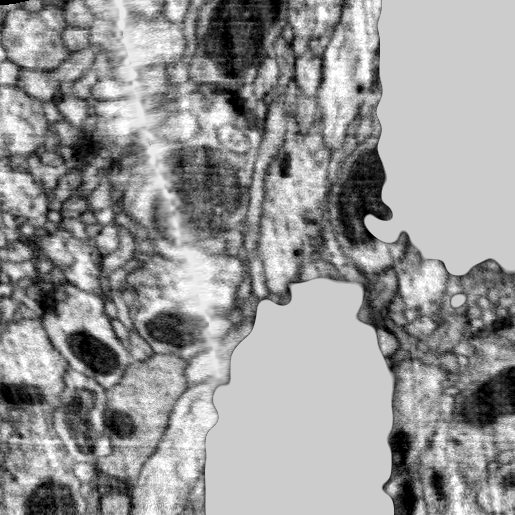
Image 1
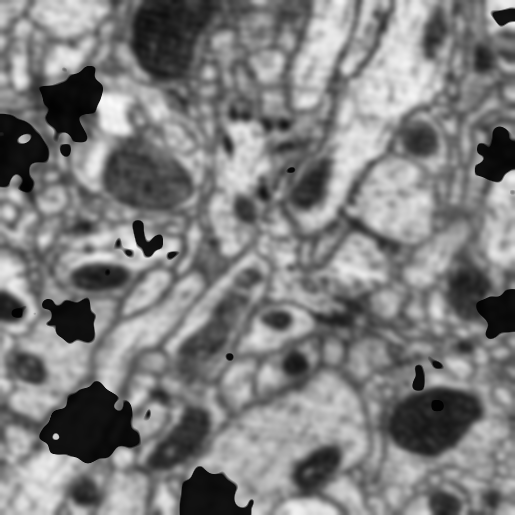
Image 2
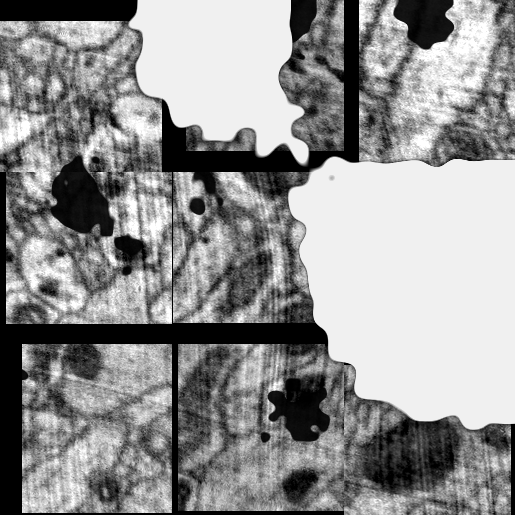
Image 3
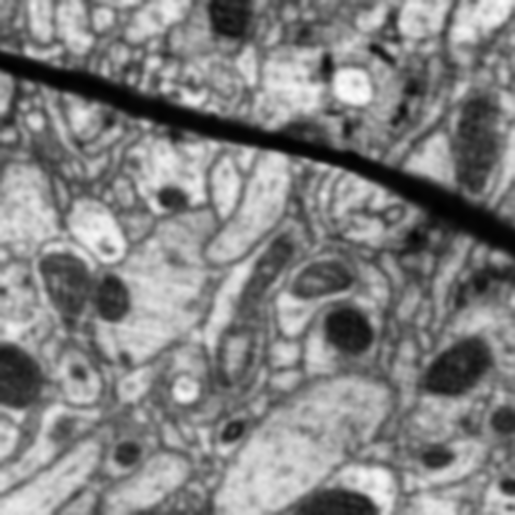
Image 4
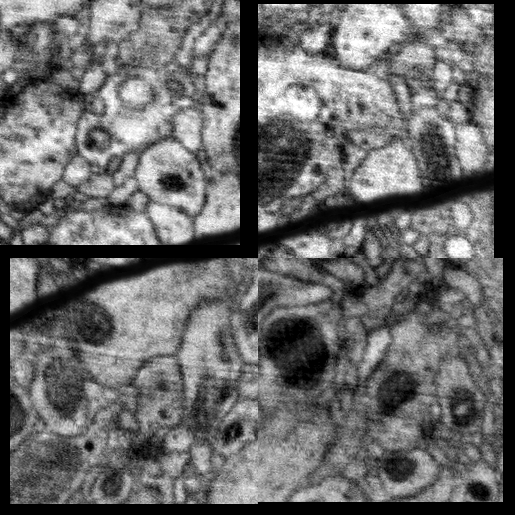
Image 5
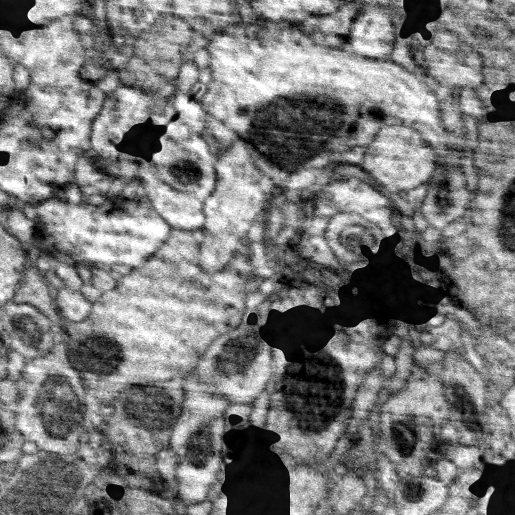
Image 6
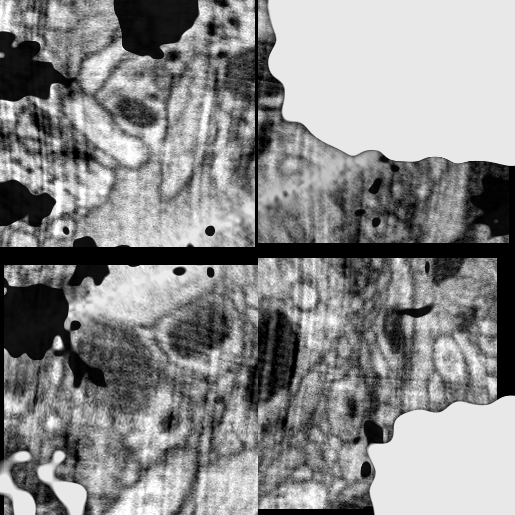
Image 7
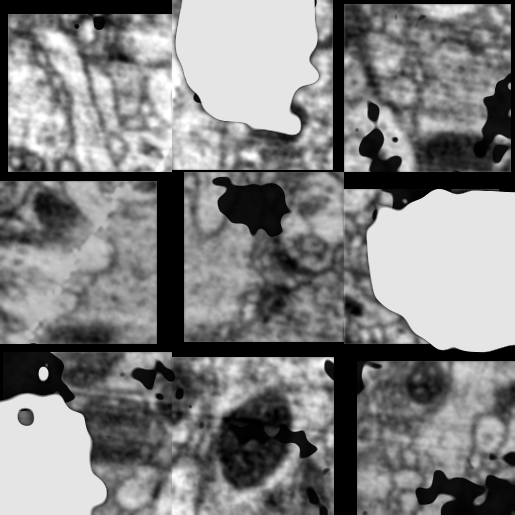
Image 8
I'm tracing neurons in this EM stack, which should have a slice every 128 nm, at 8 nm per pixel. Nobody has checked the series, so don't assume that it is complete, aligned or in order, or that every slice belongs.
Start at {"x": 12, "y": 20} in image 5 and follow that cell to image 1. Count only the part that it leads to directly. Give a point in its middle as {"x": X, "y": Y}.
{"x": 153, "y": 43}

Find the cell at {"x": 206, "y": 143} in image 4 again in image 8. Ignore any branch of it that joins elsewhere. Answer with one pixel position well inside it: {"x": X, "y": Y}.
{"x": 34, "y": 281}

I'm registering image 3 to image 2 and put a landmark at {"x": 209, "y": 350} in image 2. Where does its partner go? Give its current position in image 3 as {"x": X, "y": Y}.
{"x": 228, "y": 359}

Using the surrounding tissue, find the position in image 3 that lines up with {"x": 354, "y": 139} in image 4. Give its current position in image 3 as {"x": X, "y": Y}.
{"x": 334, "y": 143}

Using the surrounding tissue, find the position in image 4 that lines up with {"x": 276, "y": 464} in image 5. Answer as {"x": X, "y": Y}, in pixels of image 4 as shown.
{"x": 310, "y": 456}

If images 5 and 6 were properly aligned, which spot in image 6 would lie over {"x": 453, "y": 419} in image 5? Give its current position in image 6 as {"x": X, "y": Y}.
{"x": 468, "y": 442}

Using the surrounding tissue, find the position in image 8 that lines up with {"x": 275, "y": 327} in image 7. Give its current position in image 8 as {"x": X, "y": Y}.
{"x": 270, "y": 389}

